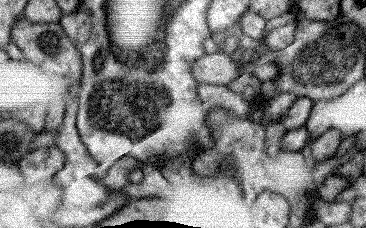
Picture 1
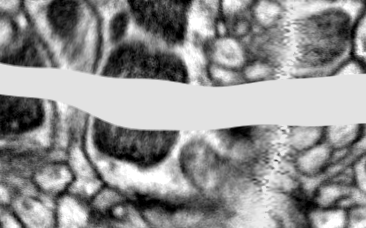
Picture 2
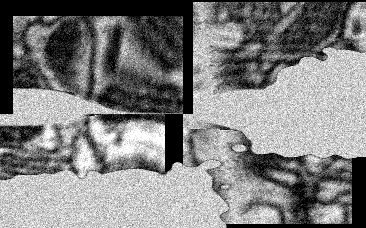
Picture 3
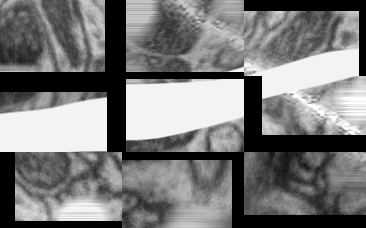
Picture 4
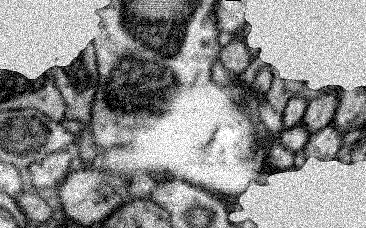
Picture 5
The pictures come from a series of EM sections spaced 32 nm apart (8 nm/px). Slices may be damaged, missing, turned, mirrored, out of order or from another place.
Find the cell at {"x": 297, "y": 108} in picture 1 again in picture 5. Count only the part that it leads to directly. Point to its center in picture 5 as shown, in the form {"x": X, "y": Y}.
{"x": 292, "y": 117}

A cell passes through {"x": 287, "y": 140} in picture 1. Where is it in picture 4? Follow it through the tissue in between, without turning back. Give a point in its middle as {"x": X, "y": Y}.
{"x": 314, "y": 159}

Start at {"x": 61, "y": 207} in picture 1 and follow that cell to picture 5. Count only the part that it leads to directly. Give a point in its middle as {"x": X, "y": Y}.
{"x": 88, "y": 198}

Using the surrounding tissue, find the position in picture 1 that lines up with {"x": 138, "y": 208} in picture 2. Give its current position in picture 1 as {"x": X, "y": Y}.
{"x": 158, "y": 168}

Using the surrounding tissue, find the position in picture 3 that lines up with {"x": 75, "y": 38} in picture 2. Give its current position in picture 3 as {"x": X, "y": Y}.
{"x": 68, "y": 69}

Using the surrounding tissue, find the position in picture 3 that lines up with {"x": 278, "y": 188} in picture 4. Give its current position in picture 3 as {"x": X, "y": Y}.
{"x": 260, "y": 178}

